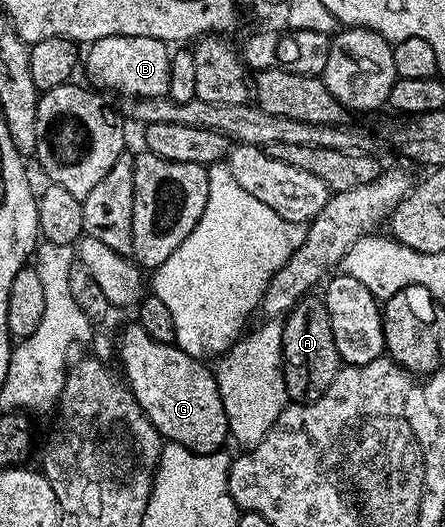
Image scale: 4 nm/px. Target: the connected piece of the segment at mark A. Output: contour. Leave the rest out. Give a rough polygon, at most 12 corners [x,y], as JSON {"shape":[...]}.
{"shape":[[303,295],[282,324],[290,403],[338,376],[325,298]]}

